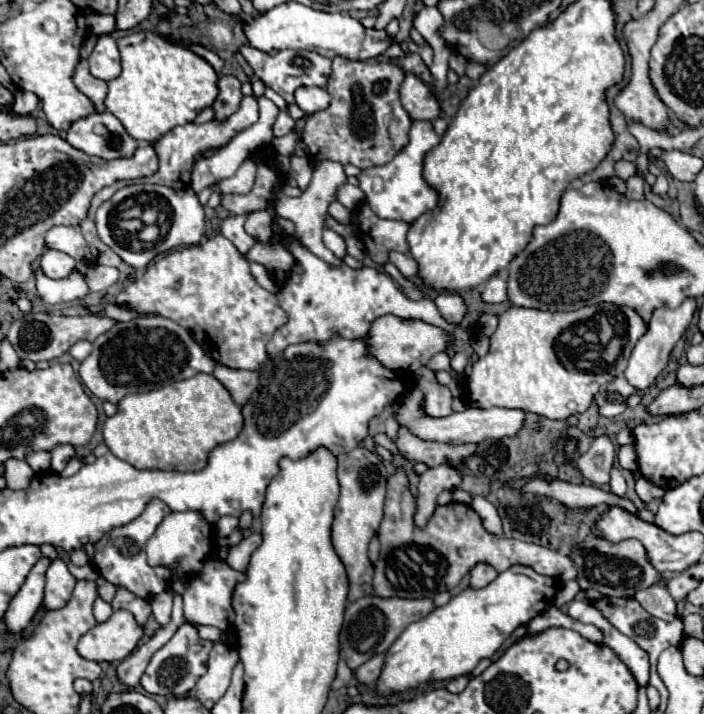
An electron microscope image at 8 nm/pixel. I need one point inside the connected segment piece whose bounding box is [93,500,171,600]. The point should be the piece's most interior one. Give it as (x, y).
(120, 555)

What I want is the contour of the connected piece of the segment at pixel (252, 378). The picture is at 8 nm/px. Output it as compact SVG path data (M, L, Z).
M223 364L215 366L213 376L229 390L229 394L237 406L243 406L249 400L253 388L257 388L257 380L259 380L257 372L233 370L233 368L227 368Z

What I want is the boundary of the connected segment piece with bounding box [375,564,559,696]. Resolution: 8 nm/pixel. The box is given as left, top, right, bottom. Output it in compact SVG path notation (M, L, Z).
M511 566L485 588L465 588L445 606L435 608L425 618L411 622L393 642L385 656L385 668L375 690L383 696L405 692L421 682L451 680L469 674L479 660L491 658L515 628L529 624L533 616L549 608L559 590L557 578L537 574L529 566Z

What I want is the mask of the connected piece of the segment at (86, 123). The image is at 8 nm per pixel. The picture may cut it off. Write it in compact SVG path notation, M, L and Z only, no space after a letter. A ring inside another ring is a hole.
M93 112L85 118L79 118L71 124L69 132L67 132L67 138L65 138L71 146L83 150L85 154L89 156L99 156L103 160L115 160L115 158L125 158L125 156L131 156L137 148L137 140L133 140L125 128L121 128L121 122L109 114L109 112Z

